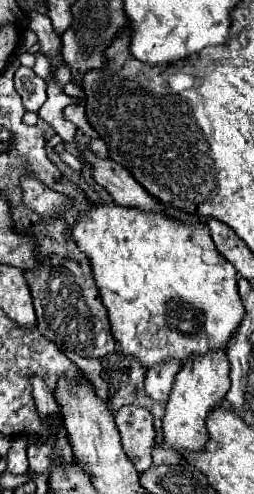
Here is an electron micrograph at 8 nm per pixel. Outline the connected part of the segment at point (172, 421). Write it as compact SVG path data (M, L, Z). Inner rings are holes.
M207 351L205 355L197 355L197 359L189 359L189 363L181 367L181 371L175 375L175 383L165 407L165 417L163 417L165 445L177 451L181 449L199 451L207 443L205 419L215 407L221 405L225 393L231 387L229 369L231 363L225 351Z

